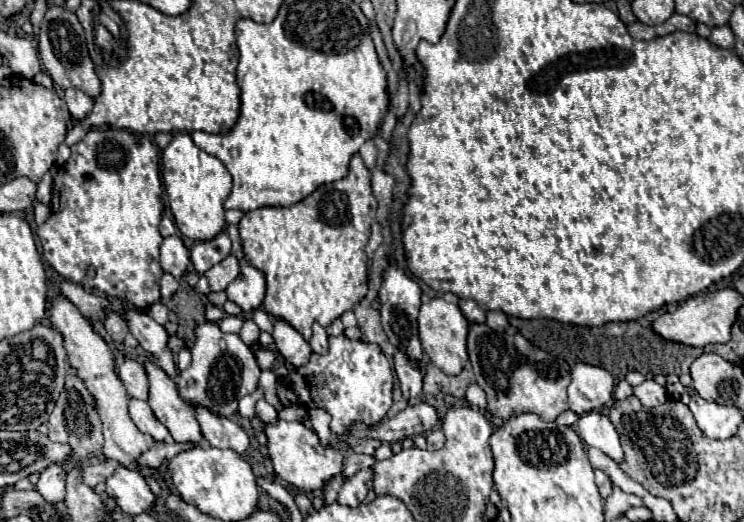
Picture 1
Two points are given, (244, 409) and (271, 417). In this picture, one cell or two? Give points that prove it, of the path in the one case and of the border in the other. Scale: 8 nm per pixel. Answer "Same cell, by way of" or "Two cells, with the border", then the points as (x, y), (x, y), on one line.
Two cells, with the border (255, 412), (255, 404), (260, 399), (265, 398)

